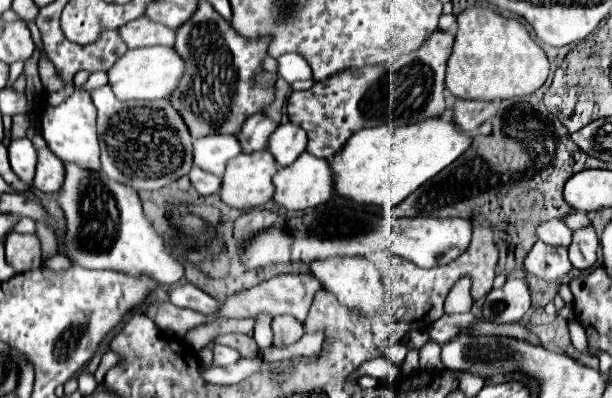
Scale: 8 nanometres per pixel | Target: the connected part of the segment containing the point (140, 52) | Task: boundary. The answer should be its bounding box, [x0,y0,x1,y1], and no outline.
[108,47,184,99]

